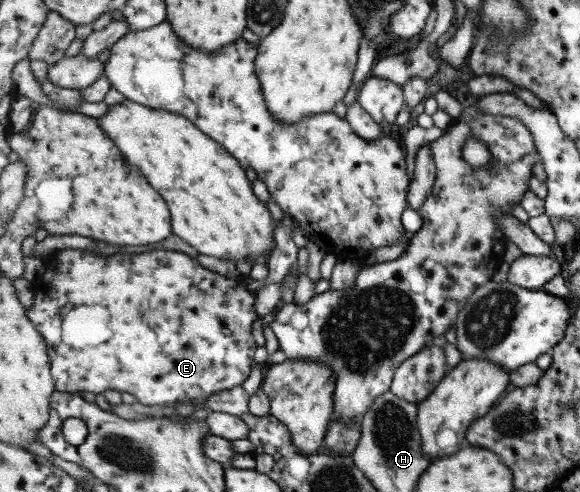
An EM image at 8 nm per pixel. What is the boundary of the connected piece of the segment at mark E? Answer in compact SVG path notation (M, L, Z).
M158 249L141 254L116 253L105 258L86 250L63 250L47 264L47 271L40 271L33 281L34 303L28 309L32 321L48 342L49 356L52 358L52 375L57 391L79 393L82 390L101 394L105 390L129 392L142 404L149 406L175 406L193 403L197 409L207 409L207 402L215 393L223 393L241 387L252 371L257 342L253 338L253 322L257 320L256 293L249 292L240 279L228 278L219 272L209 271L199 264L199 260L177 250Z

